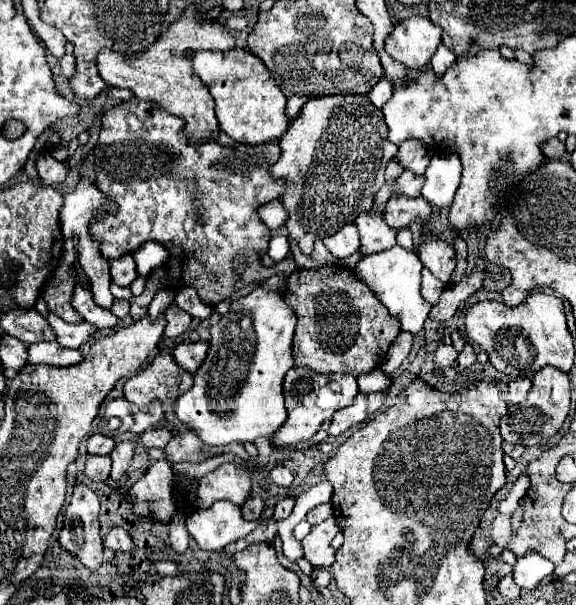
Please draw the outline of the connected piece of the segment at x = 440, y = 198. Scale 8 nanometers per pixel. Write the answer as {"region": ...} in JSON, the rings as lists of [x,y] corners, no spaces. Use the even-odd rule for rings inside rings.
{"region":[[[443,151],[433,155],[425,171],[423,197],[437,207],[451,205],[453,195],[461,181],[461,169],[463,167],[455,151]]]}

